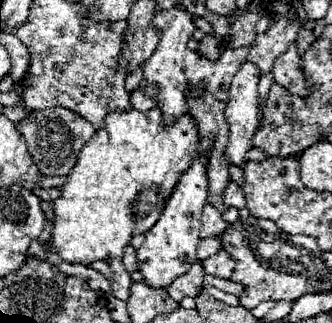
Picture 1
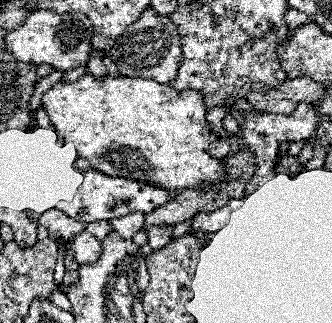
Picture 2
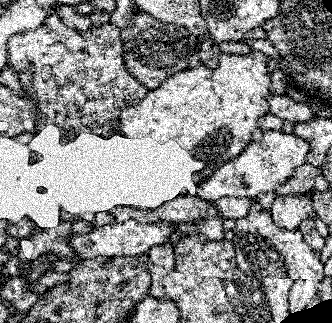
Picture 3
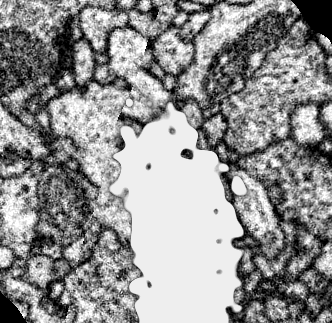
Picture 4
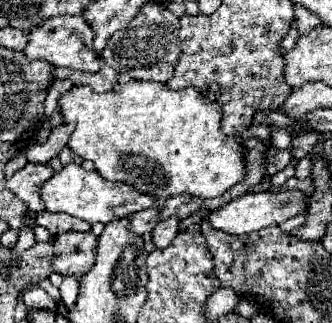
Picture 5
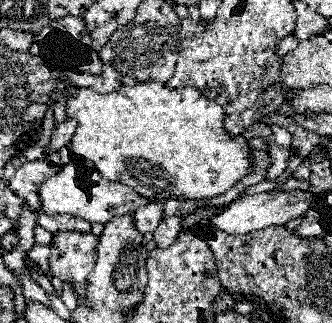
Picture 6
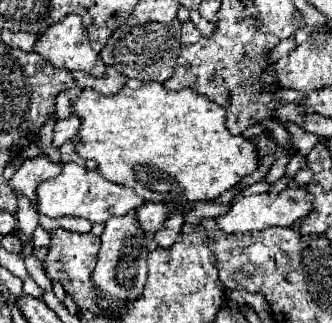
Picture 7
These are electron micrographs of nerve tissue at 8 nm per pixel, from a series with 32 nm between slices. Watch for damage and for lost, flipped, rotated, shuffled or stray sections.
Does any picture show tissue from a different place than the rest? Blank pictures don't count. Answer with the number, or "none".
none

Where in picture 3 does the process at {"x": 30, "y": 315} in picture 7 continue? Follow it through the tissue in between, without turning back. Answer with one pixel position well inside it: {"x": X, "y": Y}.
{"x": 303, "y": 291}

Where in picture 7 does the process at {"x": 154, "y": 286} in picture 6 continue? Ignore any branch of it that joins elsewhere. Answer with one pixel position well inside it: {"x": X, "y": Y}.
{"x": 174, "y": 322}

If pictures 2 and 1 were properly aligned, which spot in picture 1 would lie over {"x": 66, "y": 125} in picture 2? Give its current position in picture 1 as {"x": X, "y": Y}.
{"x": 97, "y": 242}

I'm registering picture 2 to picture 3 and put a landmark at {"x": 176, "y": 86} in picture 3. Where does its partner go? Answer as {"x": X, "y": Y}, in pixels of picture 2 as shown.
{"x": 141, "y": 90}

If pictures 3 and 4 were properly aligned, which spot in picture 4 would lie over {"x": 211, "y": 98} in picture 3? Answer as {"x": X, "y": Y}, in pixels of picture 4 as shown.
{"x": 98, "y": 136}

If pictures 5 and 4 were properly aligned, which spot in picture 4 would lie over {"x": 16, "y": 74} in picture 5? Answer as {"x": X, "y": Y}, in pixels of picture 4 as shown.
{"x": 5, "y": 87}

